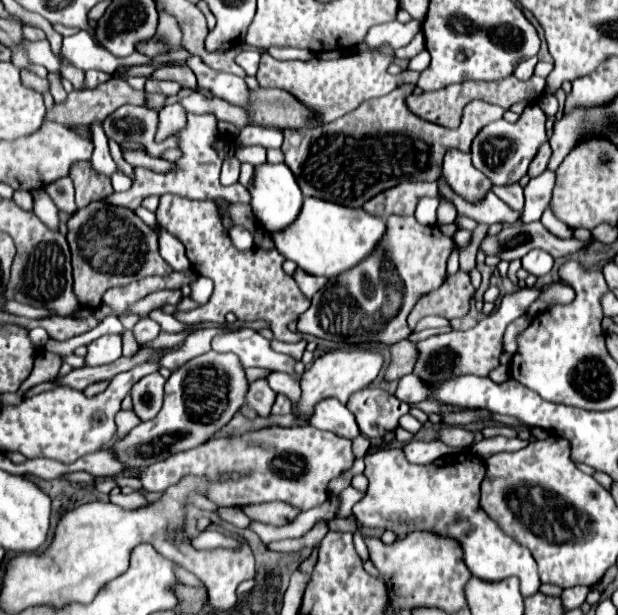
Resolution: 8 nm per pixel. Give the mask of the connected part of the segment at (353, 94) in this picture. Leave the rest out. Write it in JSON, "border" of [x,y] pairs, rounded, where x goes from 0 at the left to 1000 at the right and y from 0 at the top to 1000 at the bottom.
{"border":[[[615,75],[612,85],[579,85],[563,88],[540,98],[472,98],[456,101],[440,94],[437,88],[427,88],[421,98],[421,114],[414,120],[424,143],[460,143],[472,150],[485,166],[492,166],[498,176],[508,176],[515,182],[515,202],[531,202],[570,179],[576,179],[589,163],[621,156],[634,150],[638,143],[650,137],[673,137],[676,117],[654,114],[647,120],[628,120],[628,104],[638,94],[638,81],[631,75]]]}

